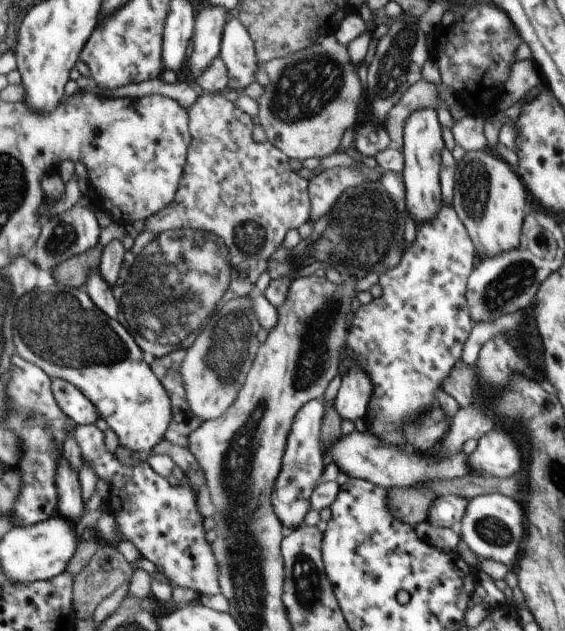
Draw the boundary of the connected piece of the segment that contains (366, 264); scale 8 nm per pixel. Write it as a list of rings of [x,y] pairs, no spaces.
[[[382,171],[380,178],[373,183],[365,183],[353,189],[348,188],[343,195],[335,202],[329,214],[319,218],[312,225],[312,232],[304,236],[302,240],[291,250],[283,246],[278,247],[266,263],[266,272],[271,279],[288,277],[298,279],[312,274],[312,270],[322,268],[325,270],[337,270],[342,279],[353,276],[357,280],[362,280],[370,272],[378,276],[385,273],[389,268],[395,267],[402,254],[400,244],[404,241],[404,218],[406,210],[406,191],[401,174],[394,171]]]

